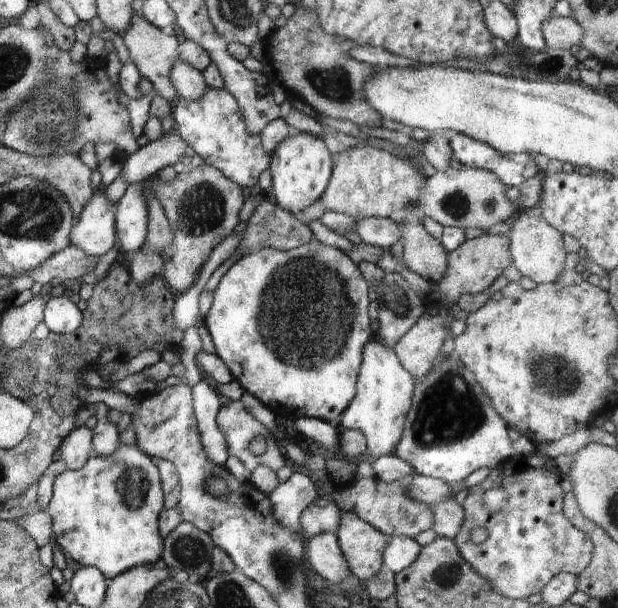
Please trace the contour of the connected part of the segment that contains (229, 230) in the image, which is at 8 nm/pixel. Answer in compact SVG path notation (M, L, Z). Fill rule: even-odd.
M203 164L195 168L188 168L184 173L178 174L172 181L168 183L152 179L153 194L164 208L166 217L169 219L174 237L169 247L160 255L163 259L163 273L168 286L173 289L177 295L185 292L197 278L202 266L208 261L212 249L214 249L225 237L233 233L234 227L238 225L240 220L240 209L244 205L244 197L242 196L242 188L228 179L216 167Z

